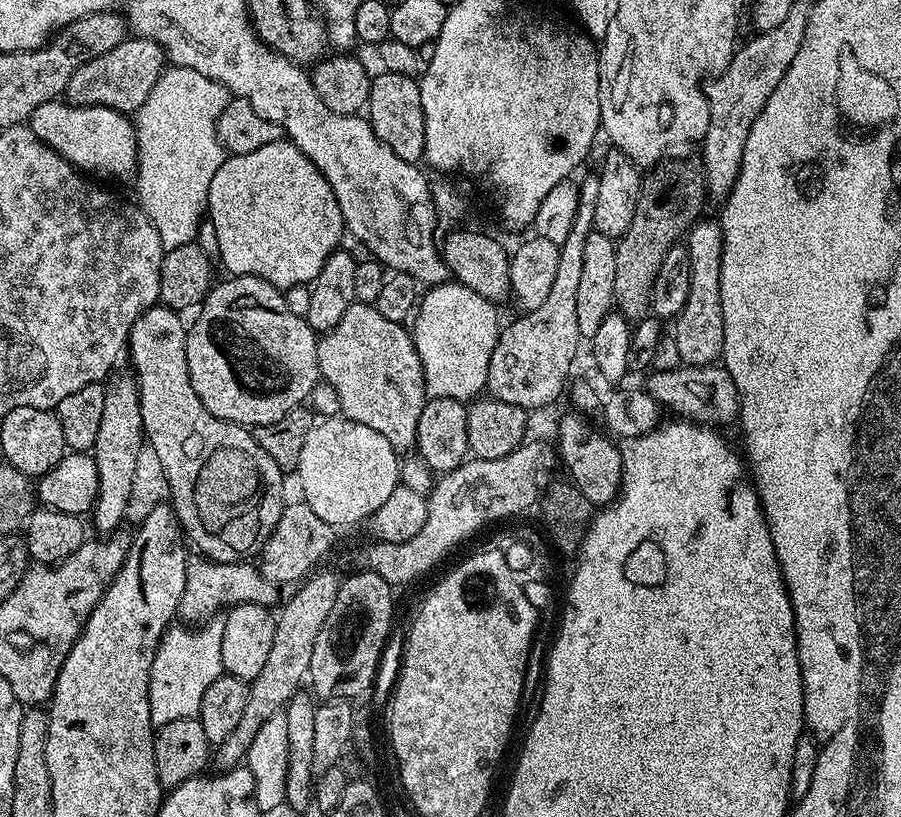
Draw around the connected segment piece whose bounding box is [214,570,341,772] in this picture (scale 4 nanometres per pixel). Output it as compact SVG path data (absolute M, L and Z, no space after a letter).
M313 571L295 589L297 592L285 602L284 609L276 616L274 643L270 645L270 654L262 665L258 678L249 683L246 711L242 713L242 719L238 722L237 729L230 734L230 738L215 745L214 764L217 764L220 772L239 768L247 761L250 742L254 742L254 734L258 734L262 722L267 722L269 718L274 718L274 714L283 712L288 707L290 698L294 698L296 693L301 691L303 684L300 683L305 683L310 654L314 654L314 642L318 639L318 630L322 630L322 622L326 622L326 617L330 615L341 582L339 575L320 571Z

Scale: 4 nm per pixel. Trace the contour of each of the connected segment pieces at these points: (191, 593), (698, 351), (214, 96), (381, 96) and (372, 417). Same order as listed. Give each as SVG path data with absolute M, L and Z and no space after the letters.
M207 558L189 559L186 590L180 599L179 619L189 625L199 626L205 620L213 619L217 614L223 613L229 606L237 604L272 606L278 592L277 585L271 584L255 563L248 563L252 562L217 564L216 561Z
M701 218L686 233L686 247L690 258L690 290L686 306L674 318L678 342L678 354L684 364L715 364L724 351L724 327L722 326L722 254L724 235L715 219Z
M165 67L164 73L154 82L150 98L134 114L136 130L136 196L138 207L148 216L148 221L158 230L158 238L165 249L177 248L193 243L200 232L200 216L208 211L208 191L218 166L226 159L224 147L216 133L216 119L226 110L230 93L226 86L198 74L189 68Z
M383 70L377 73L372 76L372 85L366 105L366 119L372 125L374 134L378 134L378 138L386 142L386 146L390 146L394 154L398 154L398 158L406 158L406 162L419 165L424 159L426 122L417 77Z
M359 302L350 306L334 330L323 333L316 345L318 366L323 383L332 387L336 400L340 403L342 416L356 423L370 426L387 439L400 454L416 447L418 434L418 417L422 415L422 406L426 399L422 362L418 350L412 341L411 331L404 324L390 322L382 318L375 306Z

